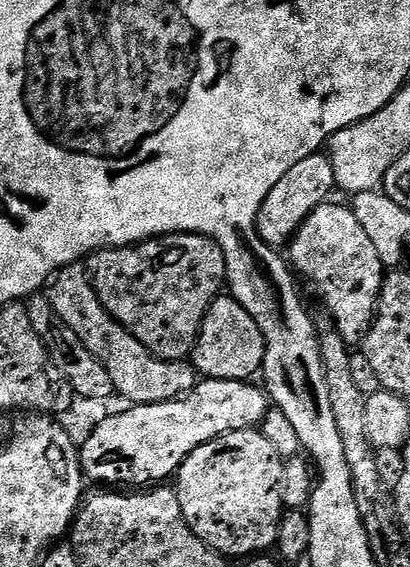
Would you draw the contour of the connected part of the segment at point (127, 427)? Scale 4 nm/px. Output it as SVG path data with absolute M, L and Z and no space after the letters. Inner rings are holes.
M203 379L196 384L195 388L190 393L179 398L178 401L166 401L165 403L153 403L152 405L131 405L127 407L124 413L119 413L116 417L107 417L91 434L87 437L87 442L82 442L79 449L79 462L83 464L84 474L88 478L91 477L95 481L104 481L104 486L107 487L147 487L152 483L163 483L166 477L174 478L178 474L179 469L183 466L183 460L186 459L190 453L197 451L197 447L201 447L205 443L209 443L213 439L217 439L221 435L225 435L228 431L237 431L238 429L253 429L262 426L265 415L269 408L269 398L258 384L252 383L250 380L246 381L213 381L210 379Z

